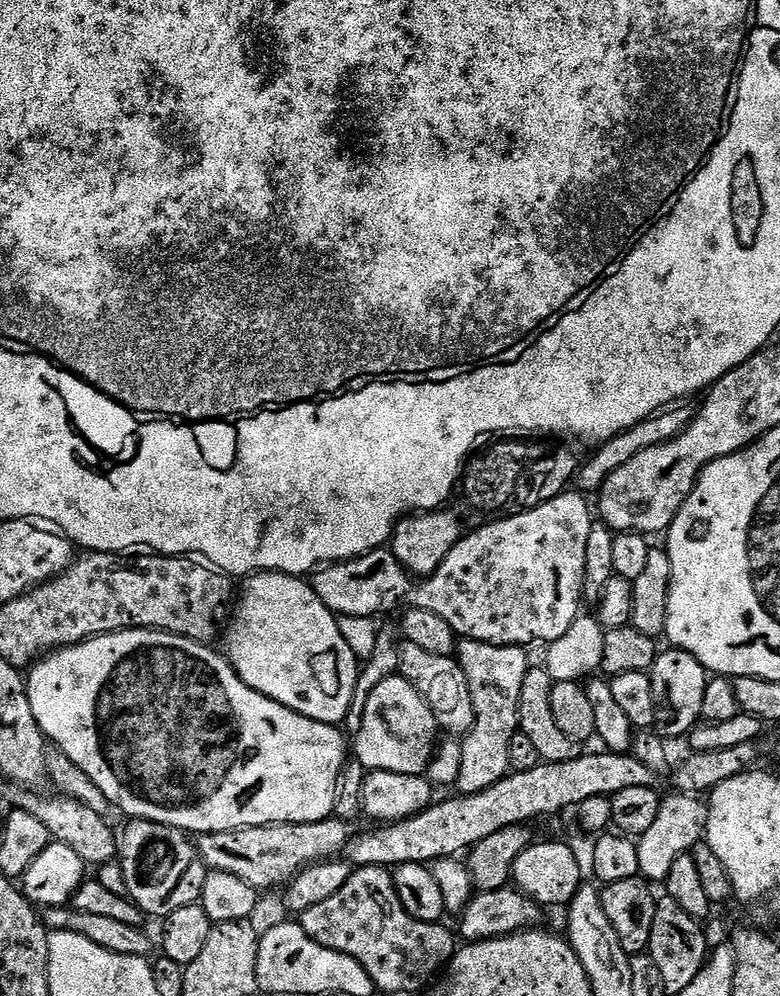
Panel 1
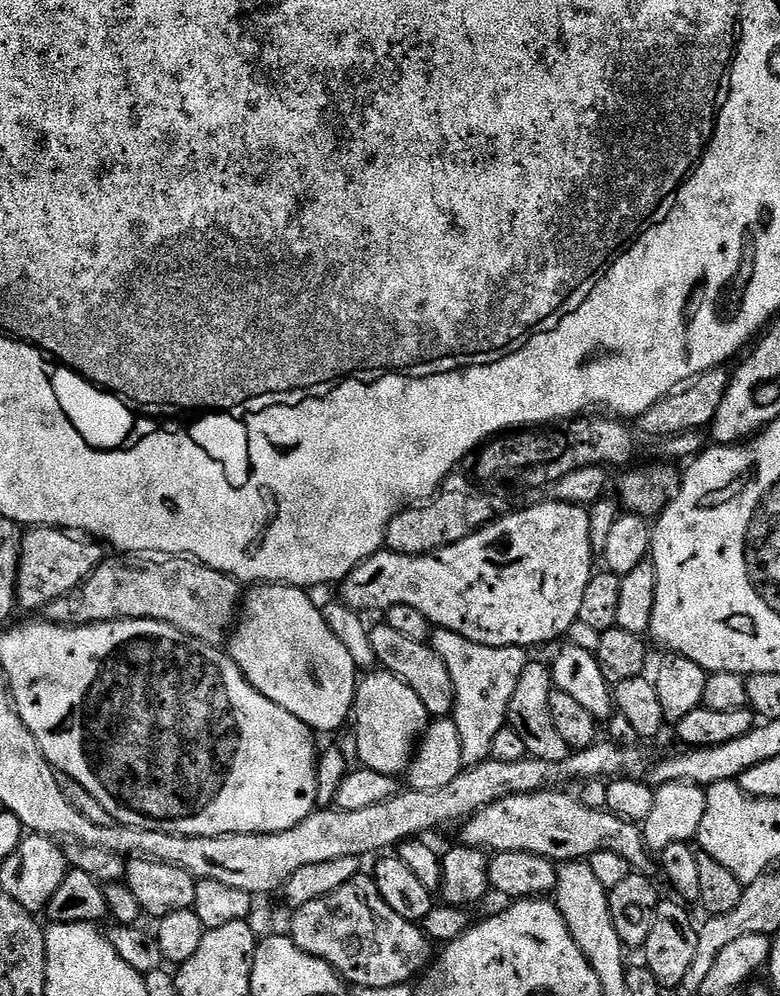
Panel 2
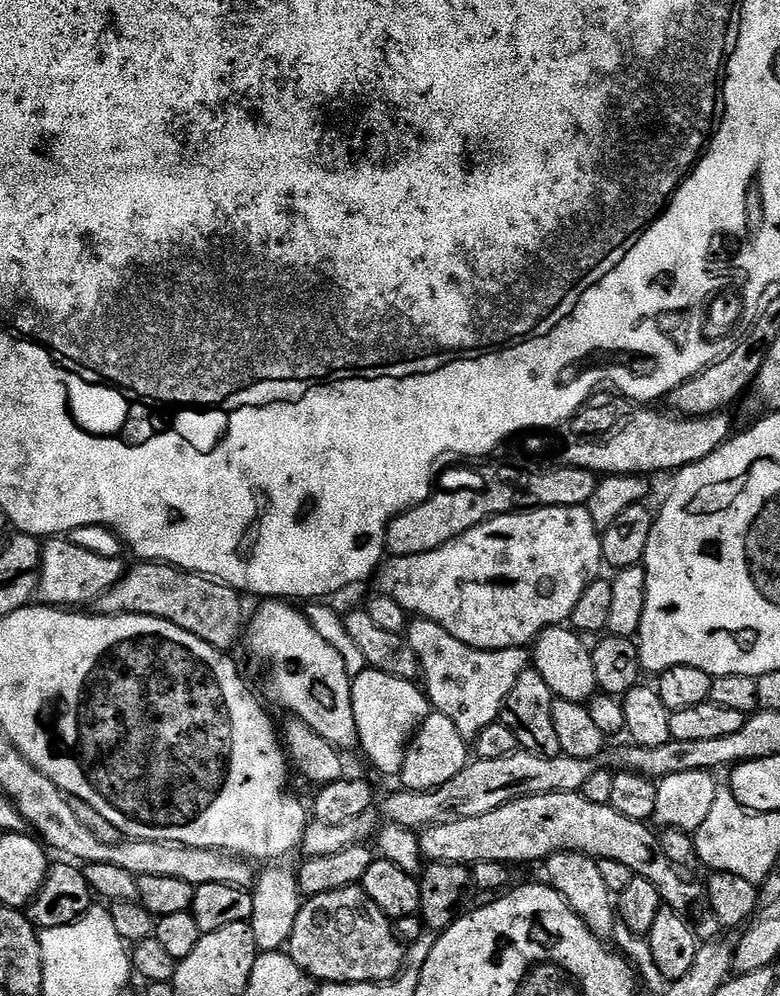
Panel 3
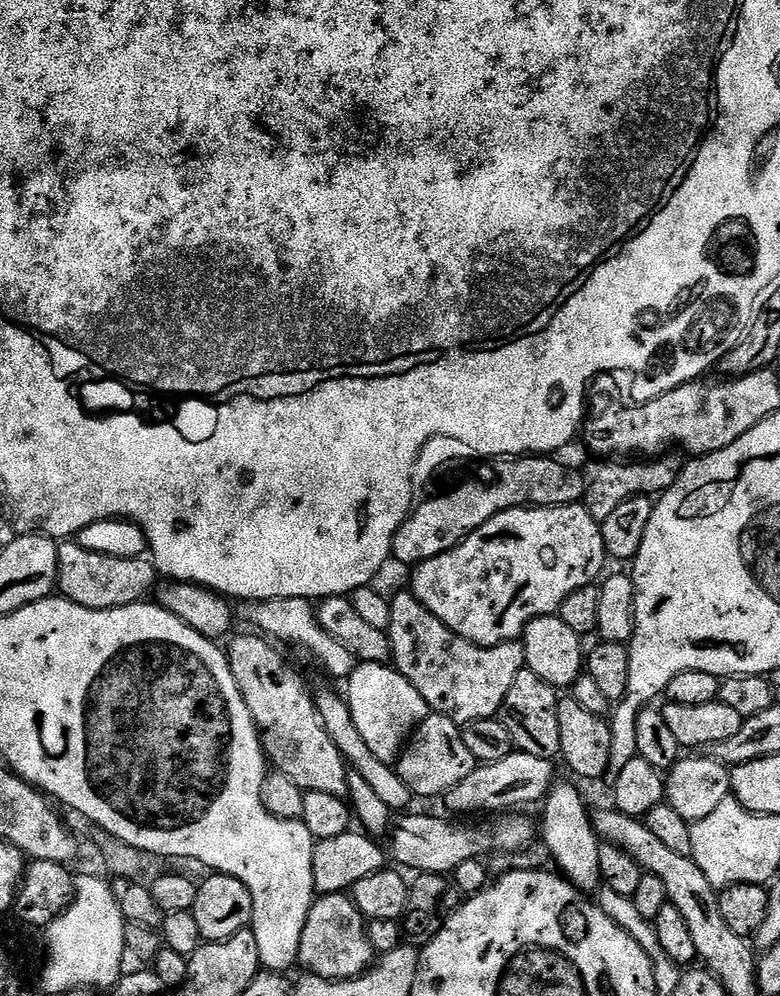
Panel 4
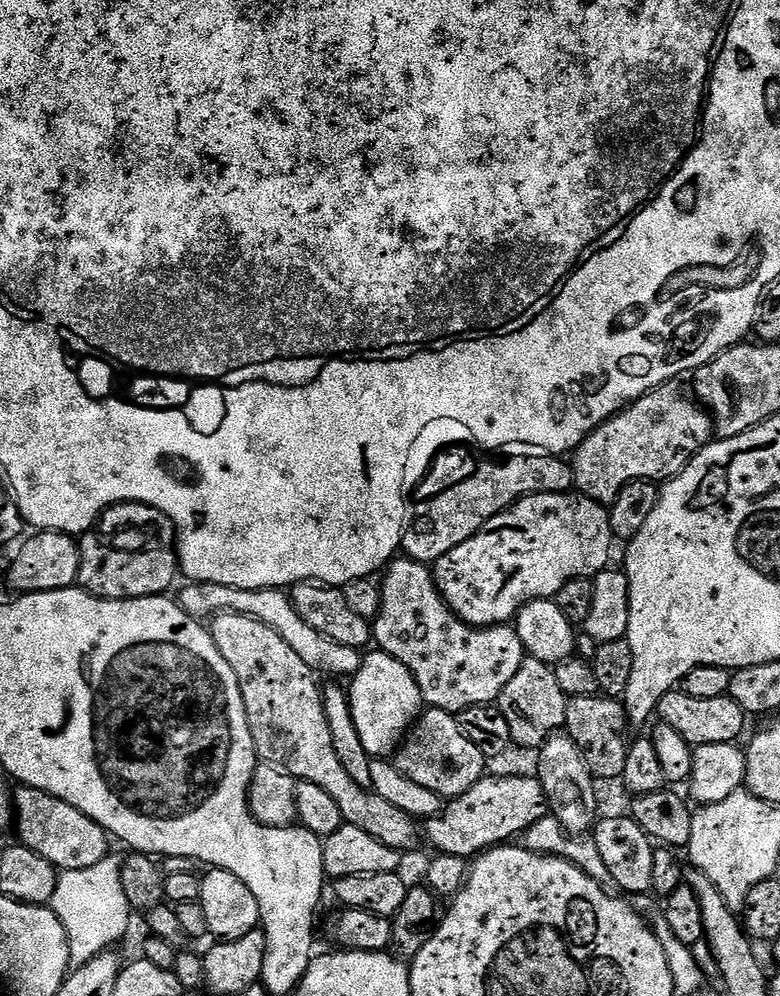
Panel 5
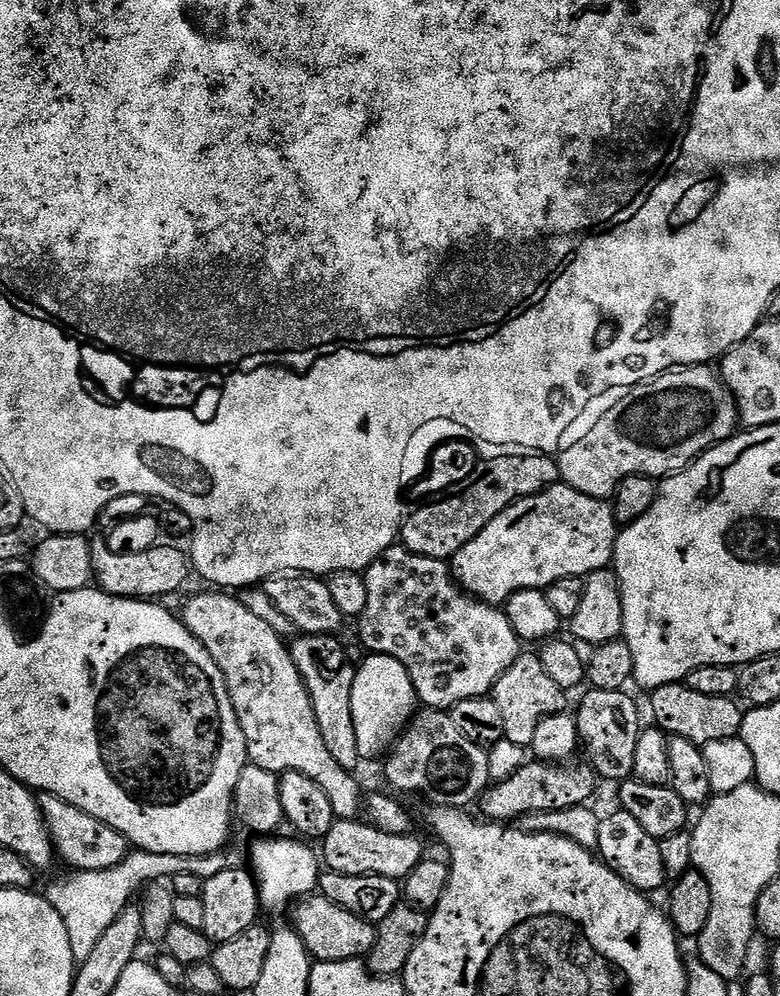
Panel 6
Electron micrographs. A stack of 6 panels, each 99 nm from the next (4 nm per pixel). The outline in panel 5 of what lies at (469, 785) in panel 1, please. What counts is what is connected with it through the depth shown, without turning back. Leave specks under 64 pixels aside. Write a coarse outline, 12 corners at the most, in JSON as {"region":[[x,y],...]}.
{"region":[[387,565],[372,639],[425,705],[495,705],[526,655],[515,627],[474,628],[433,569]]}

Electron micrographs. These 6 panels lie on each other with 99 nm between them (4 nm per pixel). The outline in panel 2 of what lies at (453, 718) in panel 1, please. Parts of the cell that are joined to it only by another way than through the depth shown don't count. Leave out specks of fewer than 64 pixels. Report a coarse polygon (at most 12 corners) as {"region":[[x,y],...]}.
{"region":[[386,622],[370,631],[379,667],[448,718],[456,687],[431,643]]}

